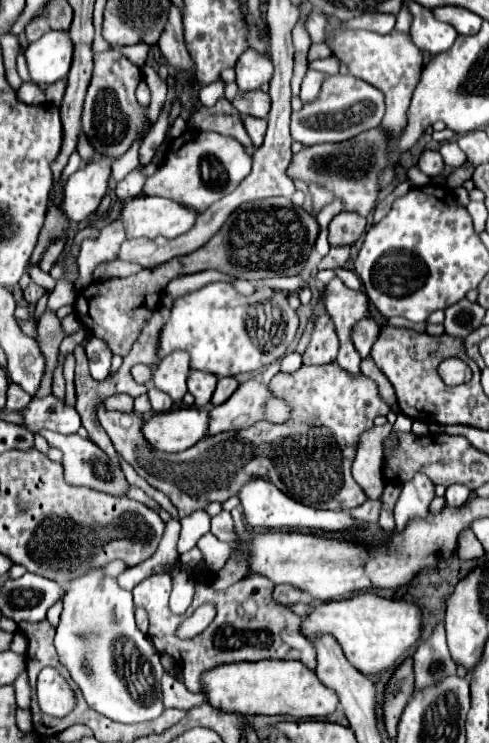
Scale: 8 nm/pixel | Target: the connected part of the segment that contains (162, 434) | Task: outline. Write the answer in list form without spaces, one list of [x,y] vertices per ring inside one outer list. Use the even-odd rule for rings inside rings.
[[[181,406],[151,416],[149,422],[143,424],[143,436],[159,452],[183,452],[207,434],[207,426],[207,410]]]

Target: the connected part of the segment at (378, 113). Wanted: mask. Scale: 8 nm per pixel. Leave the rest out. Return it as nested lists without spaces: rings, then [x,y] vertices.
[[[337,74],[329,76],[323,82],[319,98],[315,98],[315,102],[307,102],[303,104],[301,110],[291,114],[291,136],[303,146],[323,142],[343,142],[359,132],[379,126],[383,114],[385,114],[385,98],[375,86],[349,74],[345,76]]]

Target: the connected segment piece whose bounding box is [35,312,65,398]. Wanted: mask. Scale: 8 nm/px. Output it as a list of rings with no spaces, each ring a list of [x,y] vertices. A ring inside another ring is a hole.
[[[45,312],[39,320],[39,328],[37,328],[37,342],[39,342],[39,350],[45,358],[45,374],[41,378],[41,386],[35,394],[35,398],[43,398],[47,394],[51,394],[51,386],[53,386],[53,372],[59,364],[59,344],[65,338],[61,320],[53,314],[53,312]]]

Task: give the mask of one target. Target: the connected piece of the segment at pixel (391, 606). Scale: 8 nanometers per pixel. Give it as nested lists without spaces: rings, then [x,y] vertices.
[[[363,592],[347,600],[315,604],[303,618],[299,632],[311,642],[325,634],[333,636],[339,642],[345,658],[349,658],[351,666],[355,666],[365,676],[371,676],[395,666],[397,660],[405,658],[409,648],[419,642],[421,612],[415,604],[403,600],[387,600],[377,594]]]

